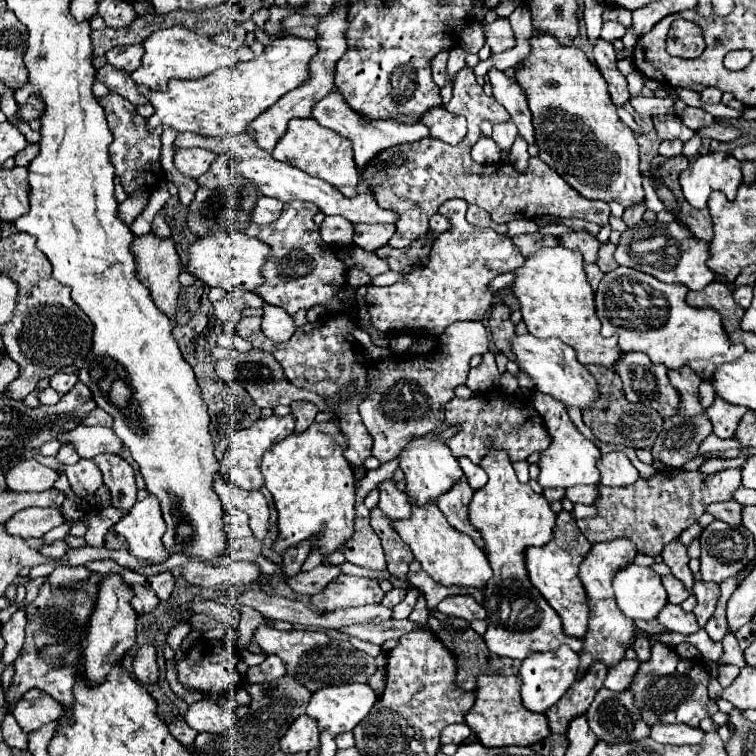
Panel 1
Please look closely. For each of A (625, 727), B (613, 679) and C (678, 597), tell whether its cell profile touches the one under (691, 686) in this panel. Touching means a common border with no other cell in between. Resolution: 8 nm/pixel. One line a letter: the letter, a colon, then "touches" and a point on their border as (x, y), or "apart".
A: touches (638, 709)
B: touches (633, 676)
C: apart

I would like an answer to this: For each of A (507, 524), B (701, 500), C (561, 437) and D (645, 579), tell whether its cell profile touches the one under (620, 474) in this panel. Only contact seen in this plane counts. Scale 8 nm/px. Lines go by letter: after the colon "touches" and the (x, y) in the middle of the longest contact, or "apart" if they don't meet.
A: apart
B: touches (618, 486)
C: touches (598, 468)
D: apart

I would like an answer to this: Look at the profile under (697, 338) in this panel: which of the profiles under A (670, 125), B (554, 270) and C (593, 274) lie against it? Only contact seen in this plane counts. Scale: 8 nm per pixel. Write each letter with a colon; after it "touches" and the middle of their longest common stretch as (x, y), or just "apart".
A: apart
B: touches (601, 325)
C: touches (598, 283)

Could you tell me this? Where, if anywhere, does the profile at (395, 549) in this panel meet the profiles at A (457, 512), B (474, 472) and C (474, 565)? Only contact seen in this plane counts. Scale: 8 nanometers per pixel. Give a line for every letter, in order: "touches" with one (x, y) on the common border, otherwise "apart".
A: apart
B: apart
C: touches (402, 539)

